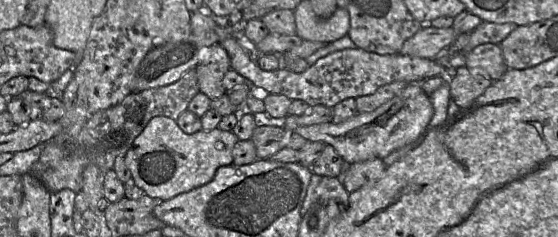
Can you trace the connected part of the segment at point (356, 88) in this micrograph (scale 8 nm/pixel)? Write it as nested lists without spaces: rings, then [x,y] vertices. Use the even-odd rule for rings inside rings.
[[[235,37],[225,38],[220,45],[227,51],[230,68],[243,76],[256,93],[284,95],[290,100],[302,100],[308,106],[324,105],[333,108],[341,101],[373,94],[378,88],[395,81],[419,83],[432,77],[441,77],[450,82],[454,75],[454,59],[441,55],[436,59],[426,59],[401,54],[379,55],[360,48],[344,49],[332,52],[309,66],[302,73],[295,73],[286,68],[266,71],[249,56]]]

